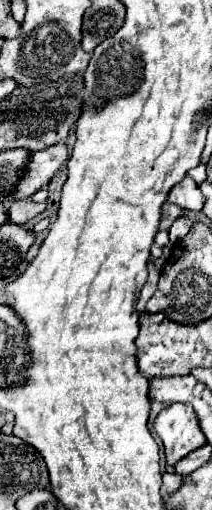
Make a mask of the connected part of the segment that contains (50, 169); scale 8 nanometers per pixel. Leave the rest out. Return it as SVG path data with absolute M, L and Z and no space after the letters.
M56 144L48 150L34 152L28 168L28 178L20 182L20 190L16 190L16 200L20 200L22 196L32 196L44 184L48 184L54 178L54 174L60 170L60 166L68 162L68 158L70 158L70 150L64 144Z

